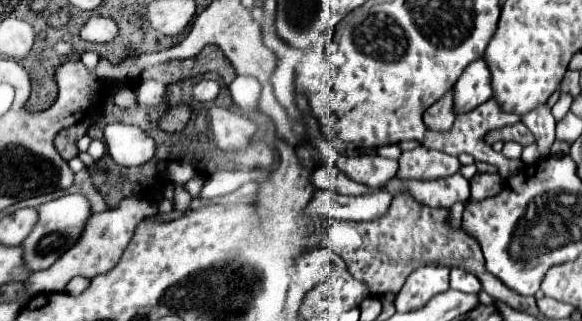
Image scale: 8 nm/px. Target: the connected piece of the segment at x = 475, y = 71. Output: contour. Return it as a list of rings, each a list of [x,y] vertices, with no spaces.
[[[485,59],[471,63],[455,83],[455,107],[457,113],[467,113],[487,101],[491,91],[491,71]]]

